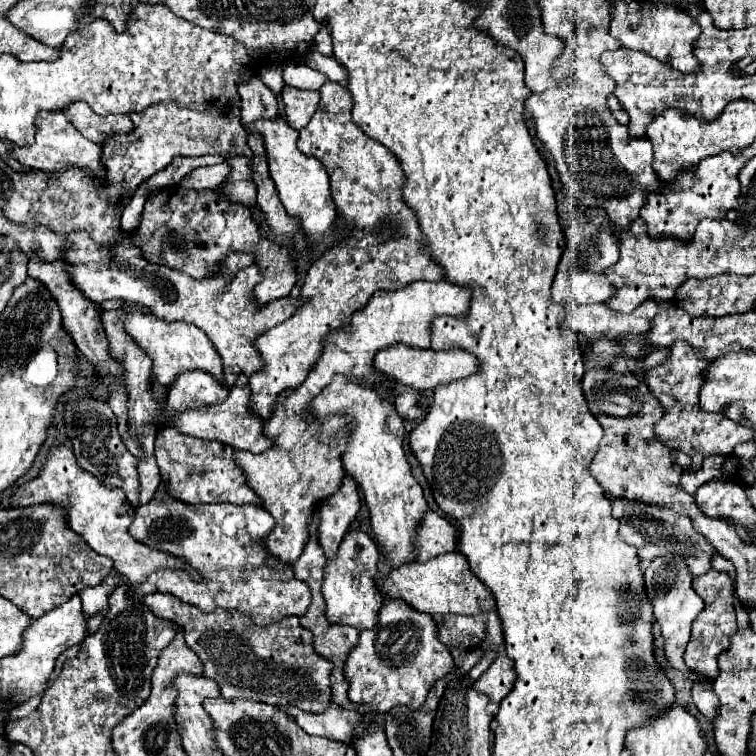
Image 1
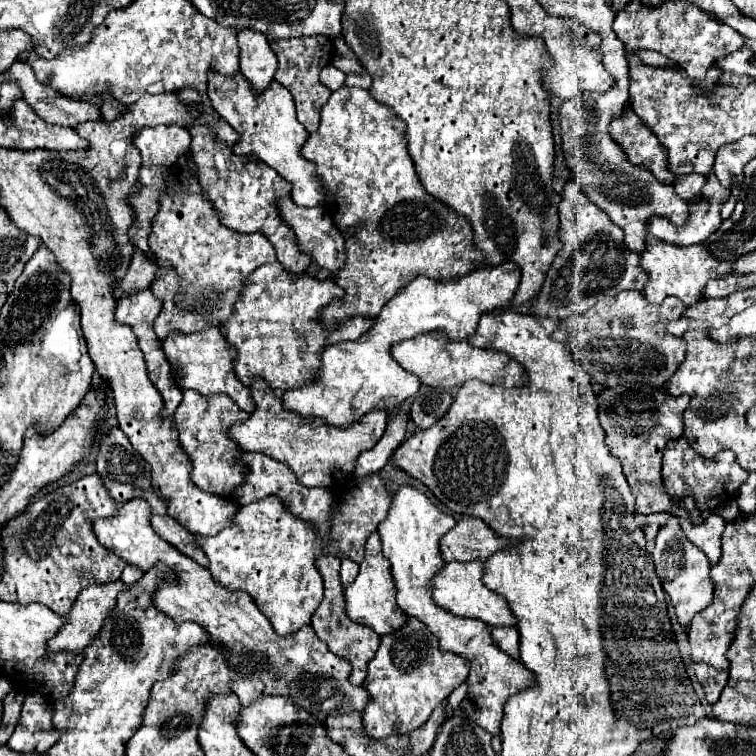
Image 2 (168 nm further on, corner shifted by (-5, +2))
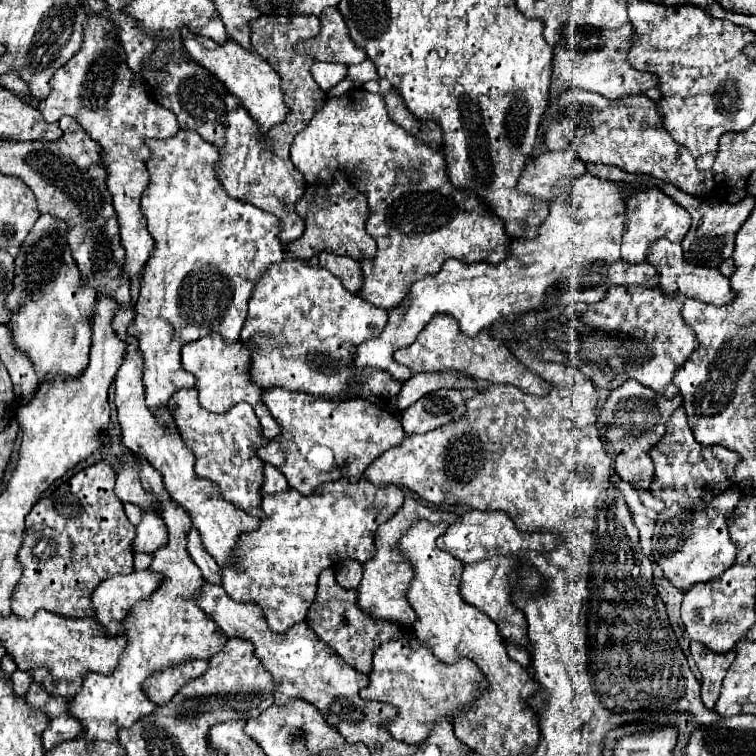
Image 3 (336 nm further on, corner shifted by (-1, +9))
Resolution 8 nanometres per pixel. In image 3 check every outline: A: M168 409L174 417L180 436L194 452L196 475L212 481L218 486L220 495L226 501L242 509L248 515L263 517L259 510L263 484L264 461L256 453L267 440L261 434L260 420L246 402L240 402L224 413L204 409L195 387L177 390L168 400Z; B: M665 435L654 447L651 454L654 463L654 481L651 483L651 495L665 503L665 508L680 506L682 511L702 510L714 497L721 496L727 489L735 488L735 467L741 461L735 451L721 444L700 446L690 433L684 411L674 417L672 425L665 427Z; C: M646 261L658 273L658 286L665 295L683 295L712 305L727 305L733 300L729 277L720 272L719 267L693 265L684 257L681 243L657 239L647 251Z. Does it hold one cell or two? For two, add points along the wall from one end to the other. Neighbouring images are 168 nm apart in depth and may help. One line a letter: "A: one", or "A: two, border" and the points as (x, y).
A: one
B: one
C: one

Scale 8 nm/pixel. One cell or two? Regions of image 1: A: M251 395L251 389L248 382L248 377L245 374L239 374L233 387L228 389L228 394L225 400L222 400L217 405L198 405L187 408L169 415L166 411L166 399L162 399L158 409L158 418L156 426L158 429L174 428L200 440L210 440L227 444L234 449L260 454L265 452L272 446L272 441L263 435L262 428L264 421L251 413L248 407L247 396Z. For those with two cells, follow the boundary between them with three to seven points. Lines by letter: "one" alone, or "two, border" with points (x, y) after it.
A: one

